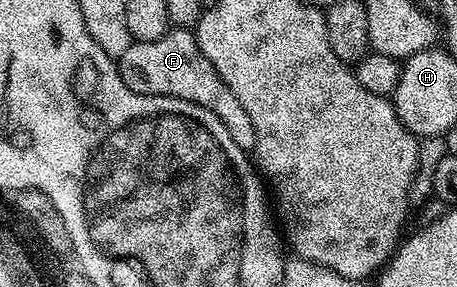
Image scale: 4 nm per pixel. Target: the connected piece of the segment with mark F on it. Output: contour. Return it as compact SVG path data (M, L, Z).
M171 27L164 38L156 38L156 42L131 42L128 50L117 57L118 76L126 87L127 93L139 92L149 96L171 96L184 102L192 102L220 118L232 134L232 142L247 153L253 153L256 146L256 130L252 126L252 118L248 118L248 110L240 106L240 98L228 90L224 78L216 74L216 66L204 58L204 50L200 50L197 35L188 28Z

